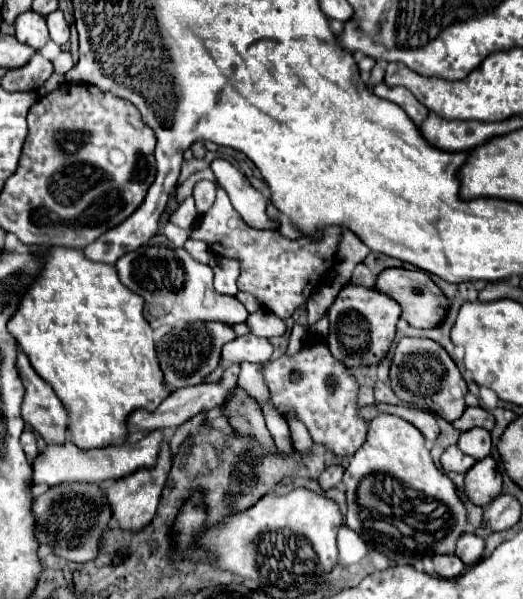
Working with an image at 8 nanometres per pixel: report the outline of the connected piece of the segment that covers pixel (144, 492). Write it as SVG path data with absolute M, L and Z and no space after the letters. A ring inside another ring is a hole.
M164 441L164 447L160 449L160 459L158 459L154 469L140 469L140 471L128 475L128 477L116 481L110 487L104 487L104 493L108 495L108 501L114 509L110 527L140 531L140 527L148 525L152 521L154 513L156 513L156 507L158 507L158 501L160 501L160 493L162 493L162 487L166 483L168 471L170 471L170 443Z

